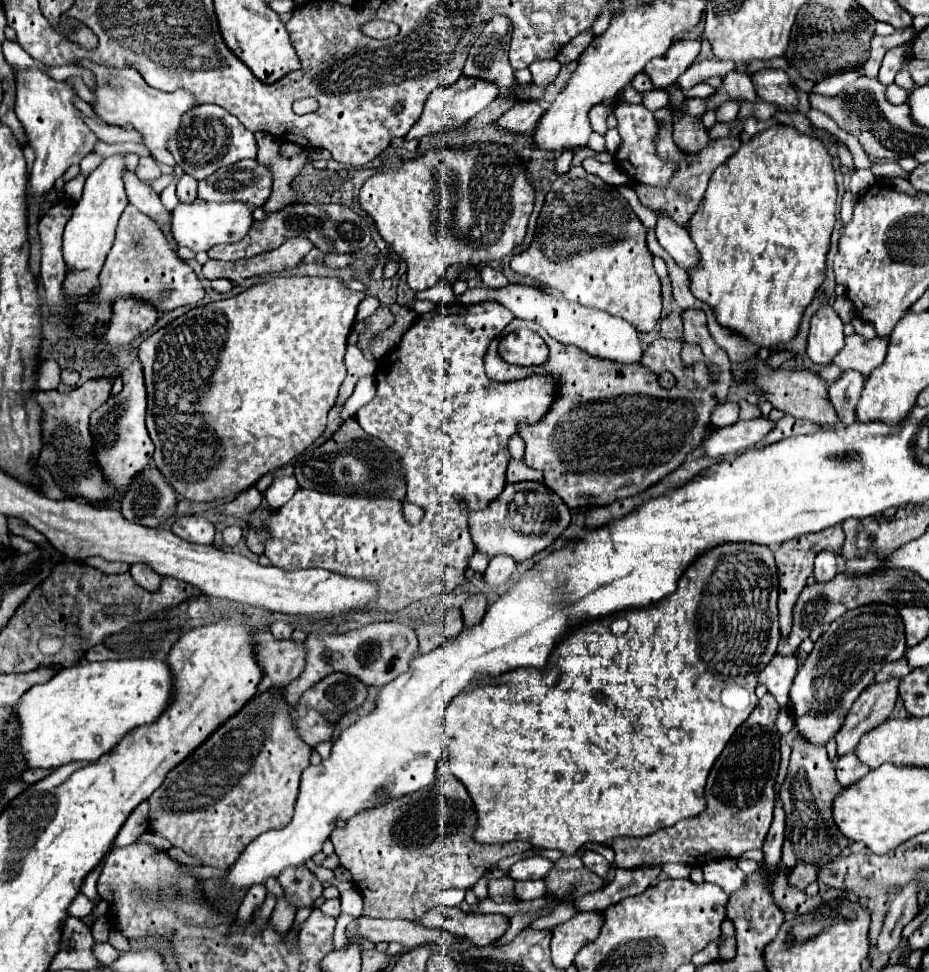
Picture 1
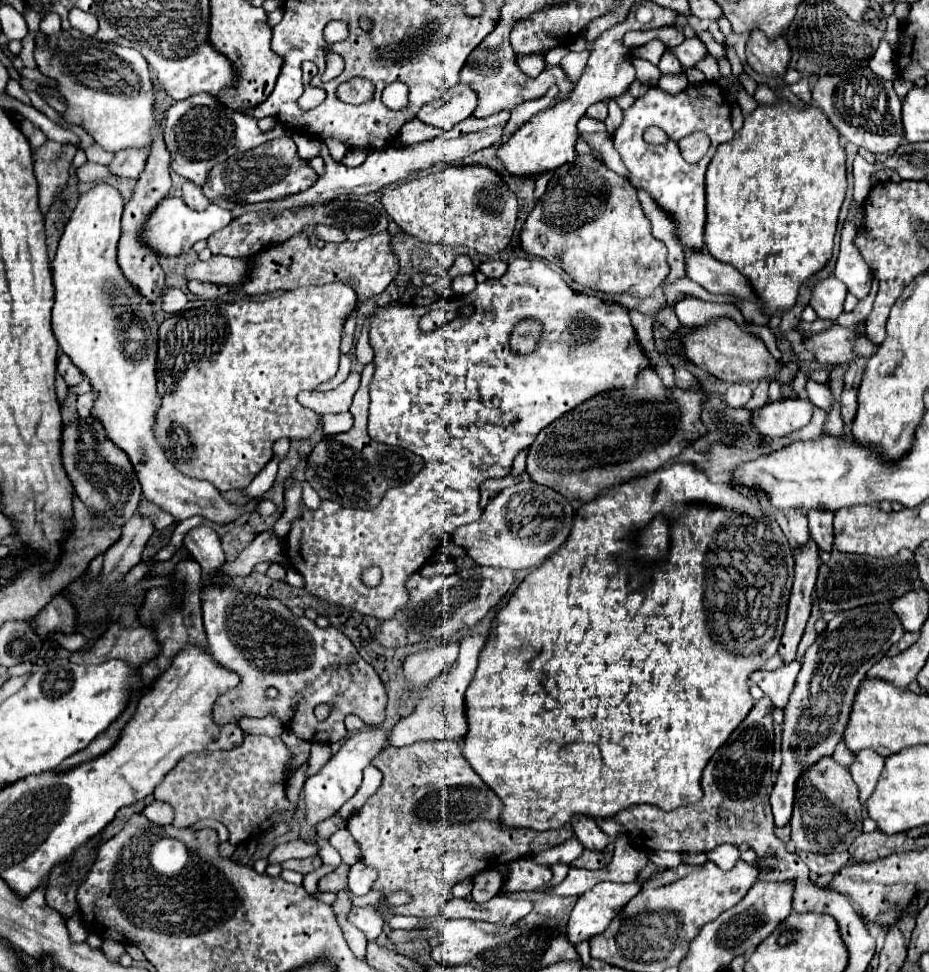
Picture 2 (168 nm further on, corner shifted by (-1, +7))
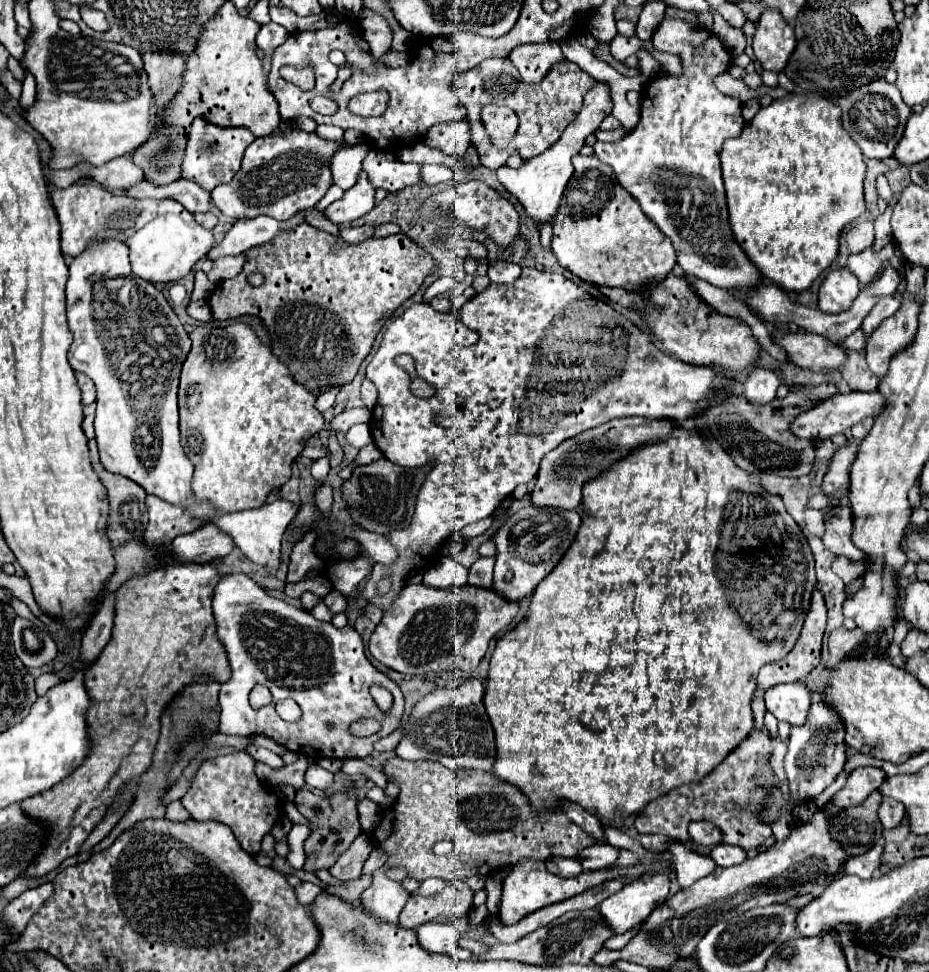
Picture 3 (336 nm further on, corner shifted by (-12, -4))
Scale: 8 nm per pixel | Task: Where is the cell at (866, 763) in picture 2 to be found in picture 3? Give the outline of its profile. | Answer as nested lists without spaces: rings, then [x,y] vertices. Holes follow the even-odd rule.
[[[882,797],[882,805],[878,809],[878,817],[880,817],[880,823],[886,827],[886,829],[892,829],[896,827],[902,817],[904,817],[904,805],[896,799],[890,799],[890,797]]]

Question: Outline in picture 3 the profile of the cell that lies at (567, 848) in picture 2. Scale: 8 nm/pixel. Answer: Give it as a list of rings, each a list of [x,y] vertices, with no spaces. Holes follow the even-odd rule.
[[[594,843],[588,849],[584,849],[584,853],[580,853],[580,863],[584,867],[584,871],[602,871],[606,867],[610,867],[618,857],[618,849],[612,845],[600,845]]]

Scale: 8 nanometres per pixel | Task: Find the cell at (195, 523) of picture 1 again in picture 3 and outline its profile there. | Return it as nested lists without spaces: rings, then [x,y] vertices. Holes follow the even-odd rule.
[[[242,573],[220,577],[214,589],[212,609],[216,633],[230,663],[230,679],[224,681],[220,689],[220,733],[234,737],[266,735],[286,749],[304,753],[312,759],[364,759],[372,753],[372,745],[378,739],[400,727],[404,711],[402,691],[366,659],[362,637],[352,627],[336,629],[332,623],[318,621],[308,611],[270,597],[258,583]],[[254,685],[266,685],[272,693],[272,703],[258,711],[248,703],[248,693]],[[372,685],[380,685],[392,693],[394,705],[390,713],[382,713],[376,707],[370,695]],[[288,697],[302,709],[302,717],[294,723],[280,721],[274,711],[276,701]],[[366,717],[376,719],[380,731],[370,737],[352,735],[350,725]],[[328,723],[334,727],[328,729]]]

